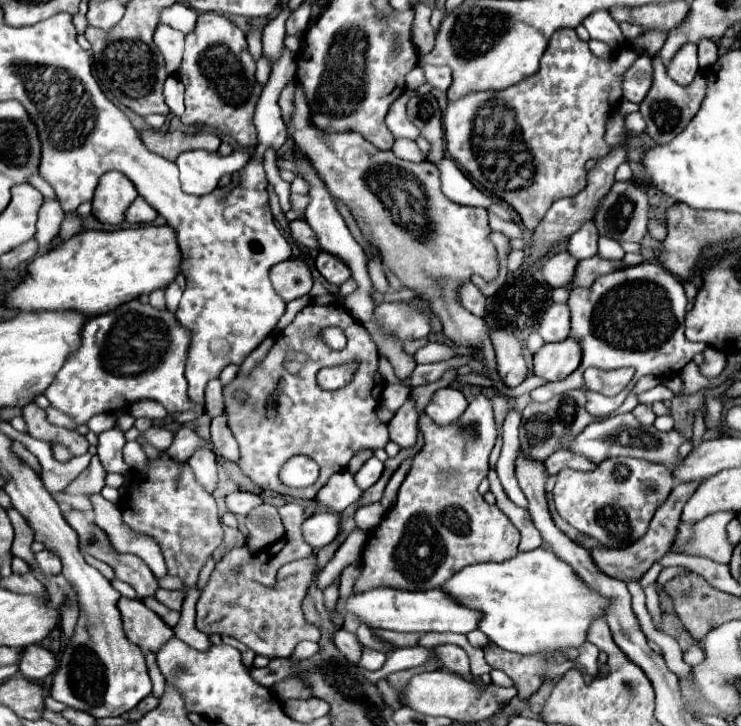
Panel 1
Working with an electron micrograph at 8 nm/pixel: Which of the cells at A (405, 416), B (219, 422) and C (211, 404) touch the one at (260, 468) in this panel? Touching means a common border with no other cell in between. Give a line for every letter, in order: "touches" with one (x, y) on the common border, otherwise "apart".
A: touches (388, 431)
B: touches (233, 436)
C: touches (223, 399)

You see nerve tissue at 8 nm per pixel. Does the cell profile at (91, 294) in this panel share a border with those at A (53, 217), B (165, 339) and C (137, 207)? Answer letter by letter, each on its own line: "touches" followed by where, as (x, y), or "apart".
A: touches (46, 252)
B: touches (114, 309)
C: touches (143, 224)

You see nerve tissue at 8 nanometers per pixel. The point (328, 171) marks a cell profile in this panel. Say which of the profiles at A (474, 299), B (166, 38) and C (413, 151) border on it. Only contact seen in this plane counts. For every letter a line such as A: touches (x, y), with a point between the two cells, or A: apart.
A: touches (459, 301)
B: apart
C: touches (406, 159)

